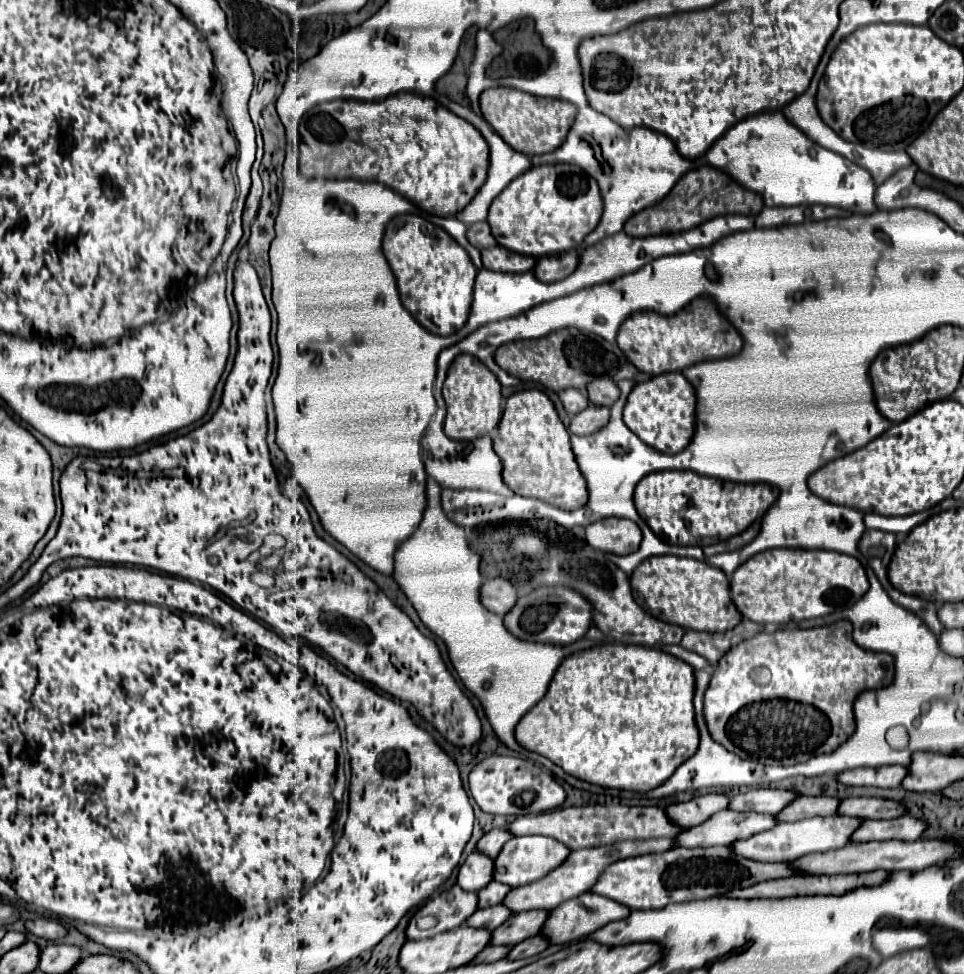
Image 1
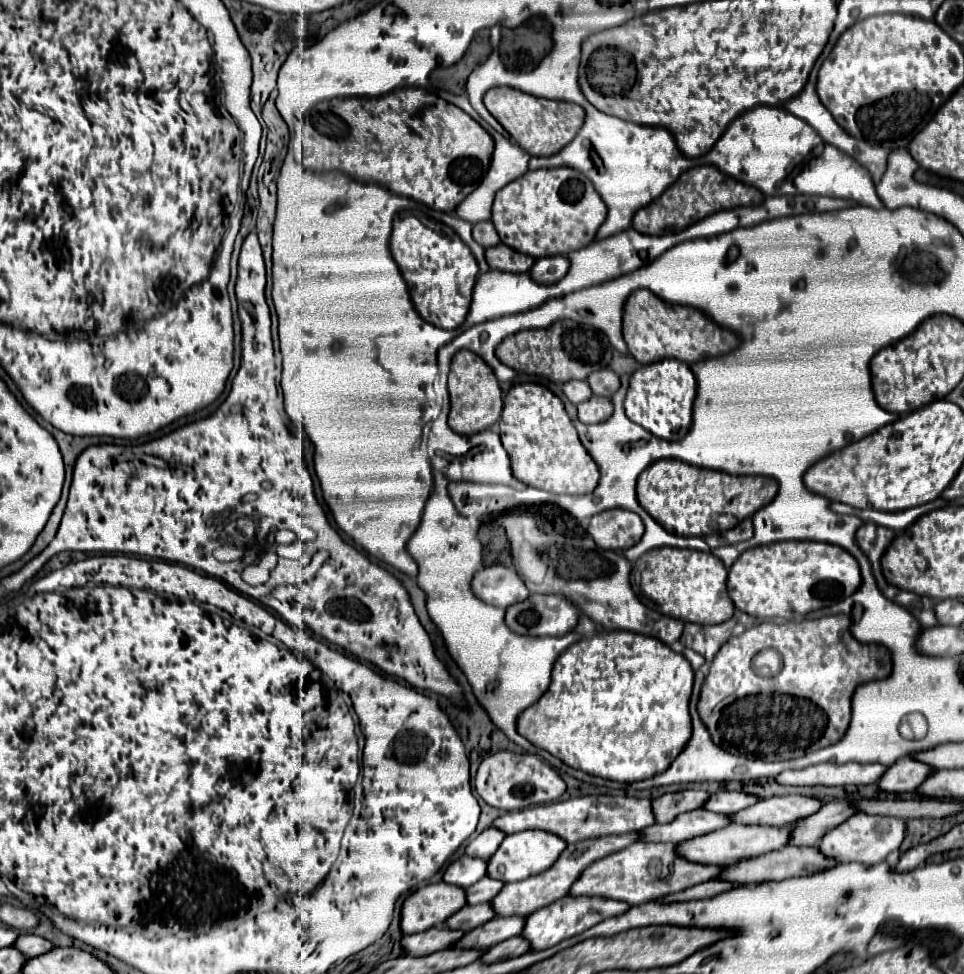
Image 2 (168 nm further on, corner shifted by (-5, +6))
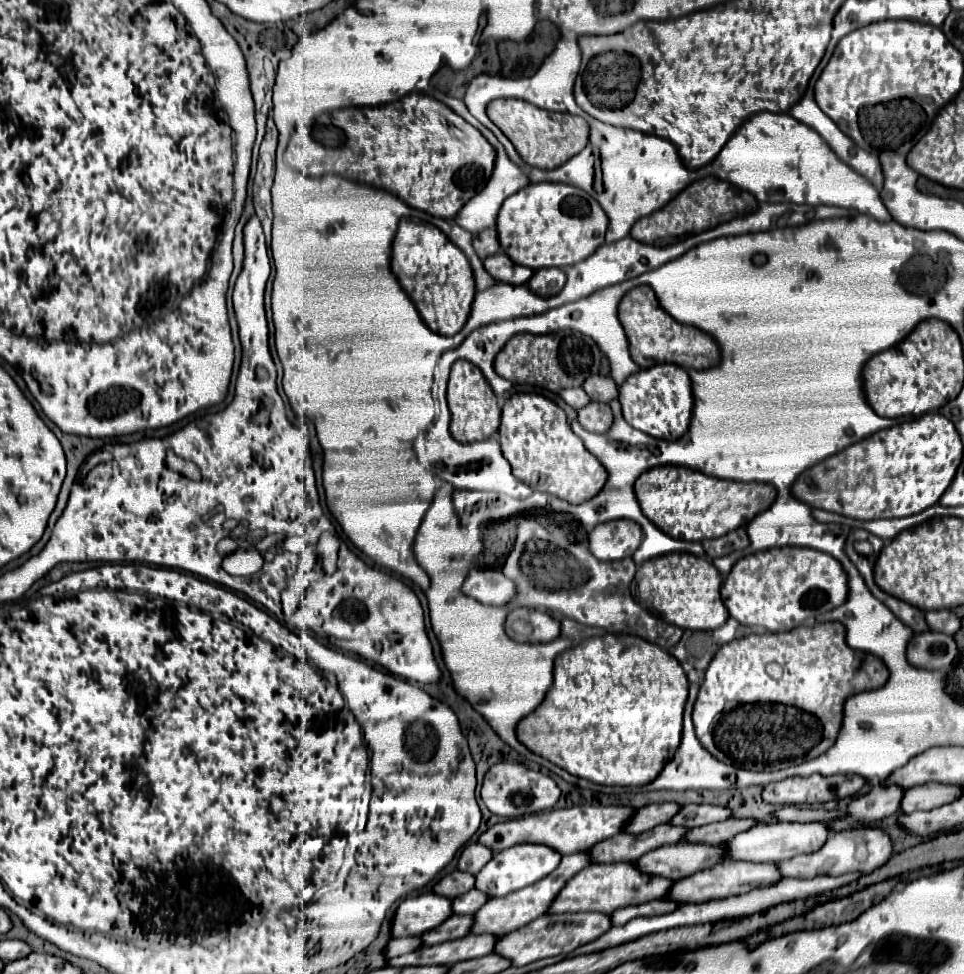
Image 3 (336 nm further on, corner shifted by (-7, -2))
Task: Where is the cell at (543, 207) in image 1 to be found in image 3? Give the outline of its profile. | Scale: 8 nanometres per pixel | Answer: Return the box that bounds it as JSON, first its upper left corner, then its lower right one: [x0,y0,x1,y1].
[497,183,607,267]

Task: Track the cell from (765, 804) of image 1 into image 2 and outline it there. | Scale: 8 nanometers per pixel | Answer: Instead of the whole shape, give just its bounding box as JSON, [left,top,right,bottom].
[705,791,759,815]

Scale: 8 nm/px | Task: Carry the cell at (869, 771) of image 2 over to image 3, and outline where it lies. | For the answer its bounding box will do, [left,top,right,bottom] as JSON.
[763,775,865,805]

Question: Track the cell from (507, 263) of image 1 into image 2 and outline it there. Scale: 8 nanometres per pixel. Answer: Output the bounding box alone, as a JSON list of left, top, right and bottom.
[485,243,535,273]

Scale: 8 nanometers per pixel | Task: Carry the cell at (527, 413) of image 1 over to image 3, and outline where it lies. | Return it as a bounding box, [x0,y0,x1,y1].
[499,393,605,503]

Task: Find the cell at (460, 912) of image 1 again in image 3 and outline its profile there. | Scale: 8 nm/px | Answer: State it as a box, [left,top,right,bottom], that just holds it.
[391,893,451,937]

